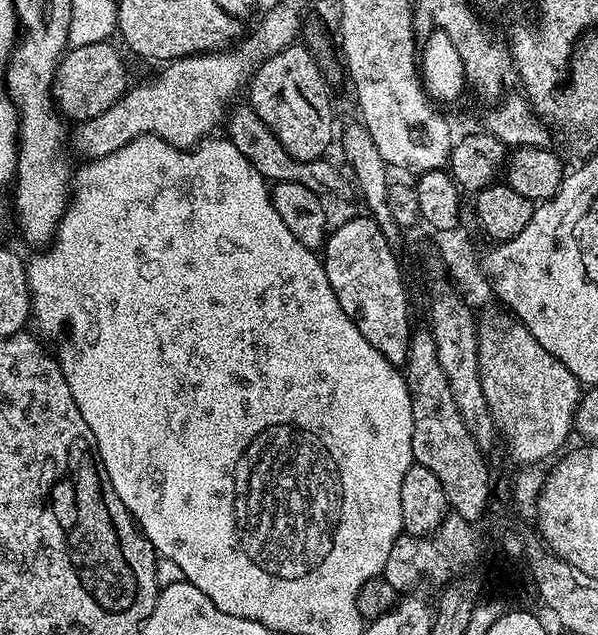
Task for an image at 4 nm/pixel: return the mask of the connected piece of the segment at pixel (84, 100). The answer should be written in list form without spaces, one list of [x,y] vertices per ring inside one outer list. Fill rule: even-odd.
[[[109,41],[78,45],[64,52],[64,58],[56,70],[54,98],[65,120],[81,123],[90,117],[98,117],[98,113],[106,113],[106,109],[117,103],[128,90],[130,80],[124,68],[124,59],[120,56],[121,48],[116,48],[114,44]]]

